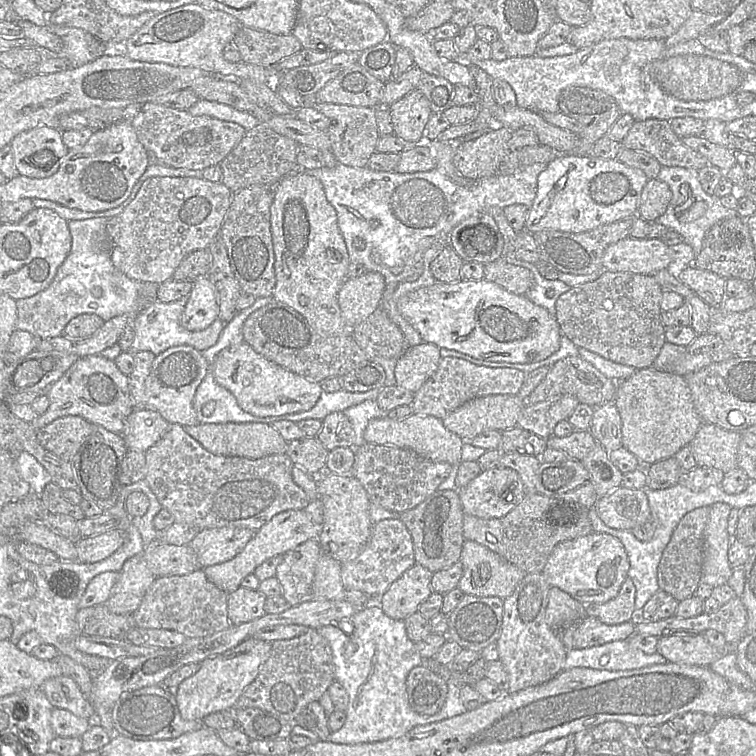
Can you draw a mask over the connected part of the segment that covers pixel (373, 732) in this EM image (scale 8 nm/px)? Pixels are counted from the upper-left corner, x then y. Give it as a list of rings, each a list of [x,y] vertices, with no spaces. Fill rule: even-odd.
[[[377,601],[359,609],[352,616],[351,623],[354,625],[354,629],[349,635],[335,625],[327,625],[317,629],[328,641],[332,650],[334,681],[339,682],[349,696],[348,707],[345,711],[345,723],[340,730],[330,733],[328,736],[329,742],[351,745],[384,741],[400,737],[416,726],[439,722],[467,711],[460,698],[460,688],[463,682],[462,680],[453,679],[453,677],[446,681],[448,686],[447,698],[443,708],[437,714],[426,716],[412,710],[408,701],[406,679],[411,669],[422,665],[422,658],[415,647],[415,643],[407,636],[404,620],[394,620],[388,617]],[[350,642],[356,645],[356,651],[351,656],[347,656],[346,647]]]

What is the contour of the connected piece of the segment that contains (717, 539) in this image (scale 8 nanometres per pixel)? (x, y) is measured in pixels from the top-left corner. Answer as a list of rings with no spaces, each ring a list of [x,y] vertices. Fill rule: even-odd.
[[[726,503],[710,506],[710,515],[704,532],[704,559],[701,582],[712,587],[727,584],[733,573],[728,560],[732,539],[727,532],[732,507]]]

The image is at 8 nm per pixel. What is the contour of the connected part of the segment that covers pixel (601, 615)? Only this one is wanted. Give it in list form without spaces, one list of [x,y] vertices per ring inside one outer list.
[[[629,577],[623,582],[616,597],[606,603],[586,604],[586,616],[595,617],[608,625],[617,625],[636,618],[636,588]]]

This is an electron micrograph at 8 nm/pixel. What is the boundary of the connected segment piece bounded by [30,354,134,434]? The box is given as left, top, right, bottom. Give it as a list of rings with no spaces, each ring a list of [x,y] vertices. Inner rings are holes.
[[[100,354],[80,357],[45,392],[49,407],[30,424],[38,430],[64,416],[80,416],[91,424],[104,427],[116,434],[123,434],[129,415],[134,411],[129,390],[128,376],[123,374],[113,360]]]

